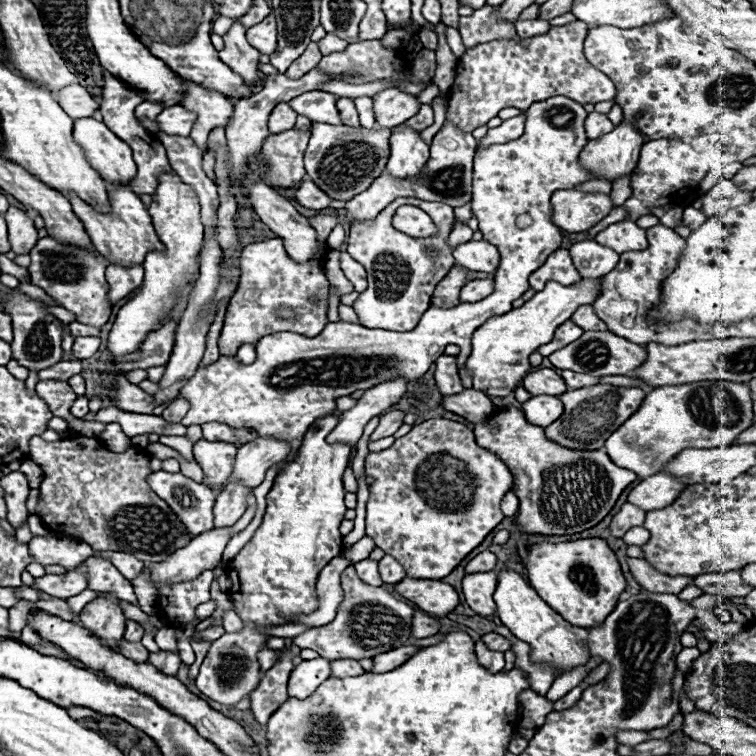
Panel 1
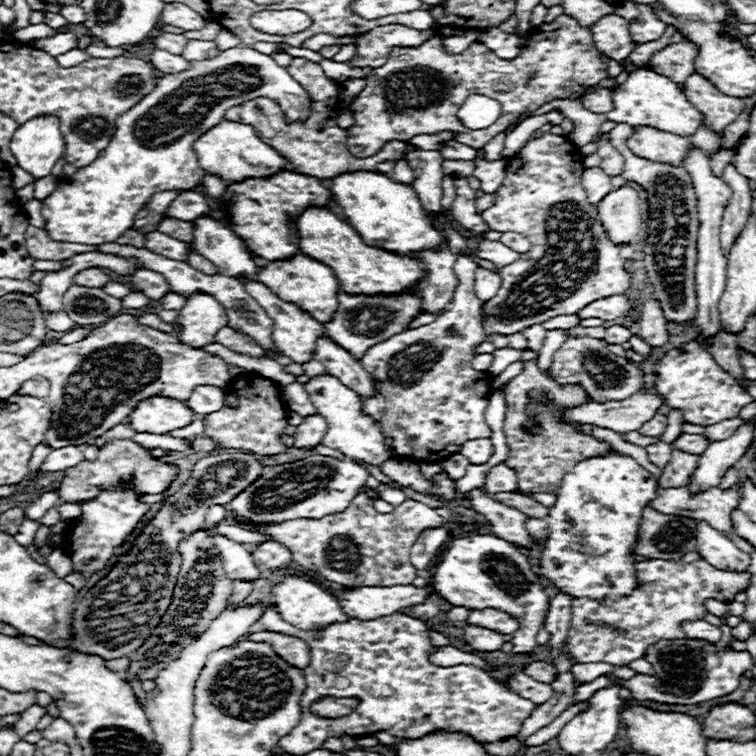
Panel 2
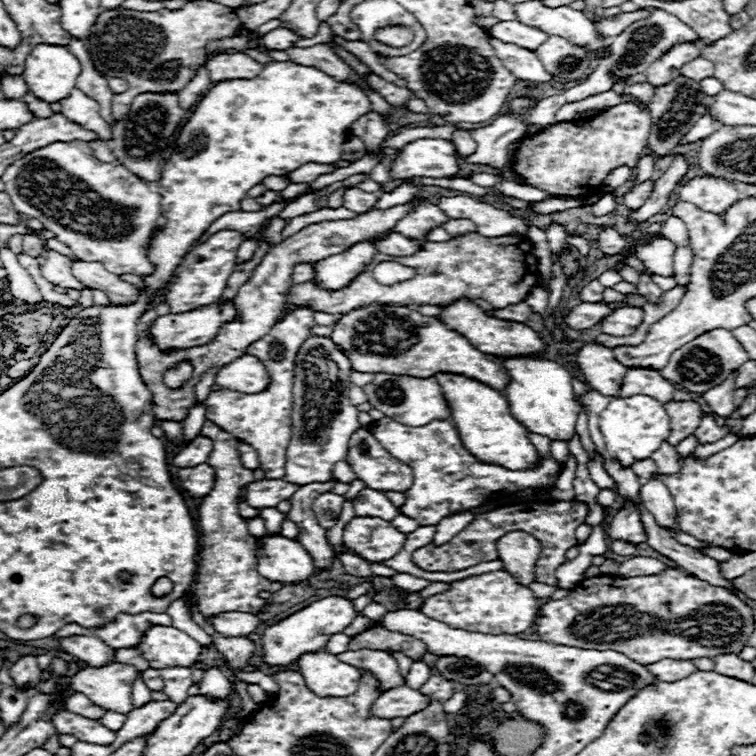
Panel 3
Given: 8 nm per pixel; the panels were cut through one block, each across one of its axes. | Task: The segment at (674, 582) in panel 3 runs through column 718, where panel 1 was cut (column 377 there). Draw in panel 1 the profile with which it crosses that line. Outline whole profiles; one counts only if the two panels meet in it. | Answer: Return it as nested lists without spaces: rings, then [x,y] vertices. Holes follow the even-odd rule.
[[[348,566],[340,578],[344,590],[344,602],[340,602],[336,618],[318,628],[308,628],[306,632],[294,636],[294,644],[300,648],[316,650],[322,658],[336,660],[336,658],[374,658],[388,650],[400,648],[410,638],[412,628],[412,608],[392,594],[388,594],[380,586],[368,586],[358,576],[354,566]]]

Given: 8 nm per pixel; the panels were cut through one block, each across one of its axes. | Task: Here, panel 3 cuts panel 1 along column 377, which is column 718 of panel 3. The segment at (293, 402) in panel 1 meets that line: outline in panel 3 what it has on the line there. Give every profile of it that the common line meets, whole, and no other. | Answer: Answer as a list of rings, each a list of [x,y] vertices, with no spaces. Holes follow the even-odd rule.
[[[718,328],[718,330],[700,334],[700,338],[694,338],[692,342],[684,344],[680,350],[676,350],[672,354],[672,358],[668,360],[668,364],[660,370],[660,374],[664,374],[664,378],[668,378],[670,382],[674,382],[678,388],[682,388],[686,392],[704,394],[712,386],[718,386],[720,382],[724,382],[724,378],[728,378],[728,374],[732,374],[732,370],[738,370],[746,360],[748,360],[748,352],[732,336],[732,332]]]

